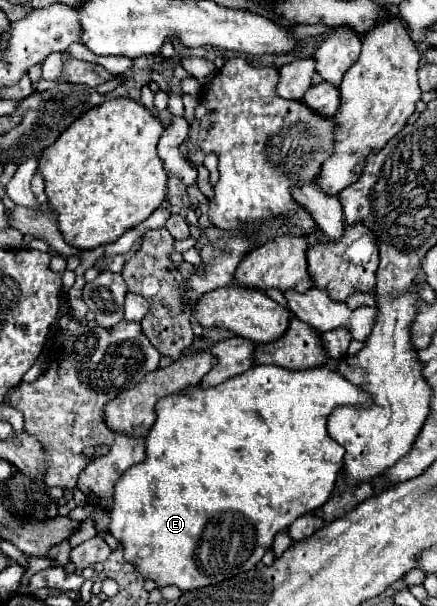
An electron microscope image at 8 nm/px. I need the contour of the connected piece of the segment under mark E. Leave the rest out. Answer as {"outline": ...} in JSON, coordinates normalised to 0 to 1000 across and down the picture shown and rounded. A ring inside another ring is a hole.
{"outline":[[[584,604],[538,624],[515,627],[501,637],[487,640],[465,640],[460,634],[432,637],[405,650],[387,650],[359,663],[359,693],[346,703],[332,733],[336,733],[336,752],[327,766],[300,769],[263,799],[259,812],[259,835],[249,845],[249,878],[263,891],[277,894],[286,924],[309,934],[309,941],[346,954],[364,970],[373,967],[405,967],[410,974],[442,974],[442,970],[465,970],[478,964],[510,960],[529,950],[542,950],[547,944],[565,944],[584,937],[588,927],[597,927],[602,914],[620,904],[629,881],[661,871],[670,858],[680,858],[693,848],[707,848],[739,835],[767,805],[767,792],[776,785],[776,776],[785,772],[785,749],[789,743],[753,719],[748,713],[748,690],[762,673],[789,670],[789,667],[849,667],[849,657],[817,640],[812,634],[799,634],[780,617],[771,617],[757,607],[716,607],[716,611],[652,611],[638,604]]]}

